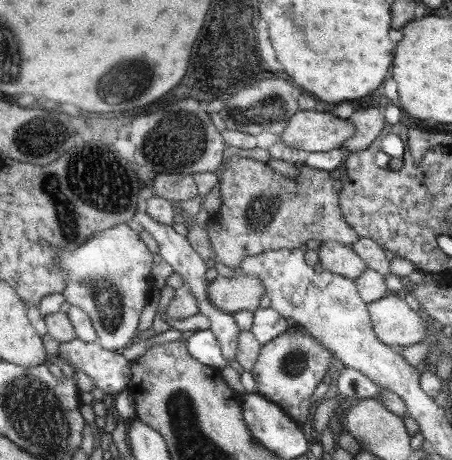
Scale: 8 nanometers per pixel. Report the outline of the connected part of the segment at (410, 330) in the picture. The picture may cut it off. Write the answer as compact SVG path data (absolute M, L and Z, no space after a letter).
M390 293L368 303L375 336L387 346L404 348L428 338L430 320L414 312L405 300Z

